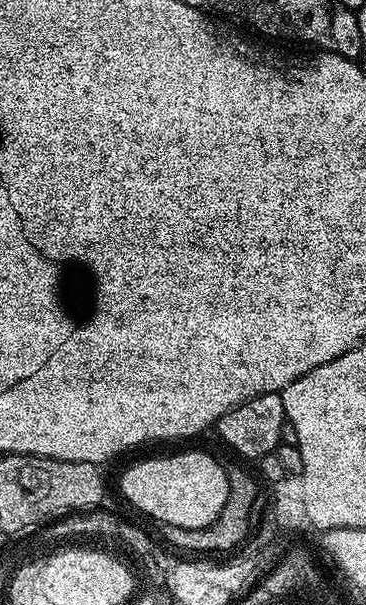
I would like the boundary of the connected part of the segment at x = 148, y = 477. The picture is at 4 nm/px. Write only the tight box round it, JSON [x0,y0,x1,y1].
[119,453,229,528]

